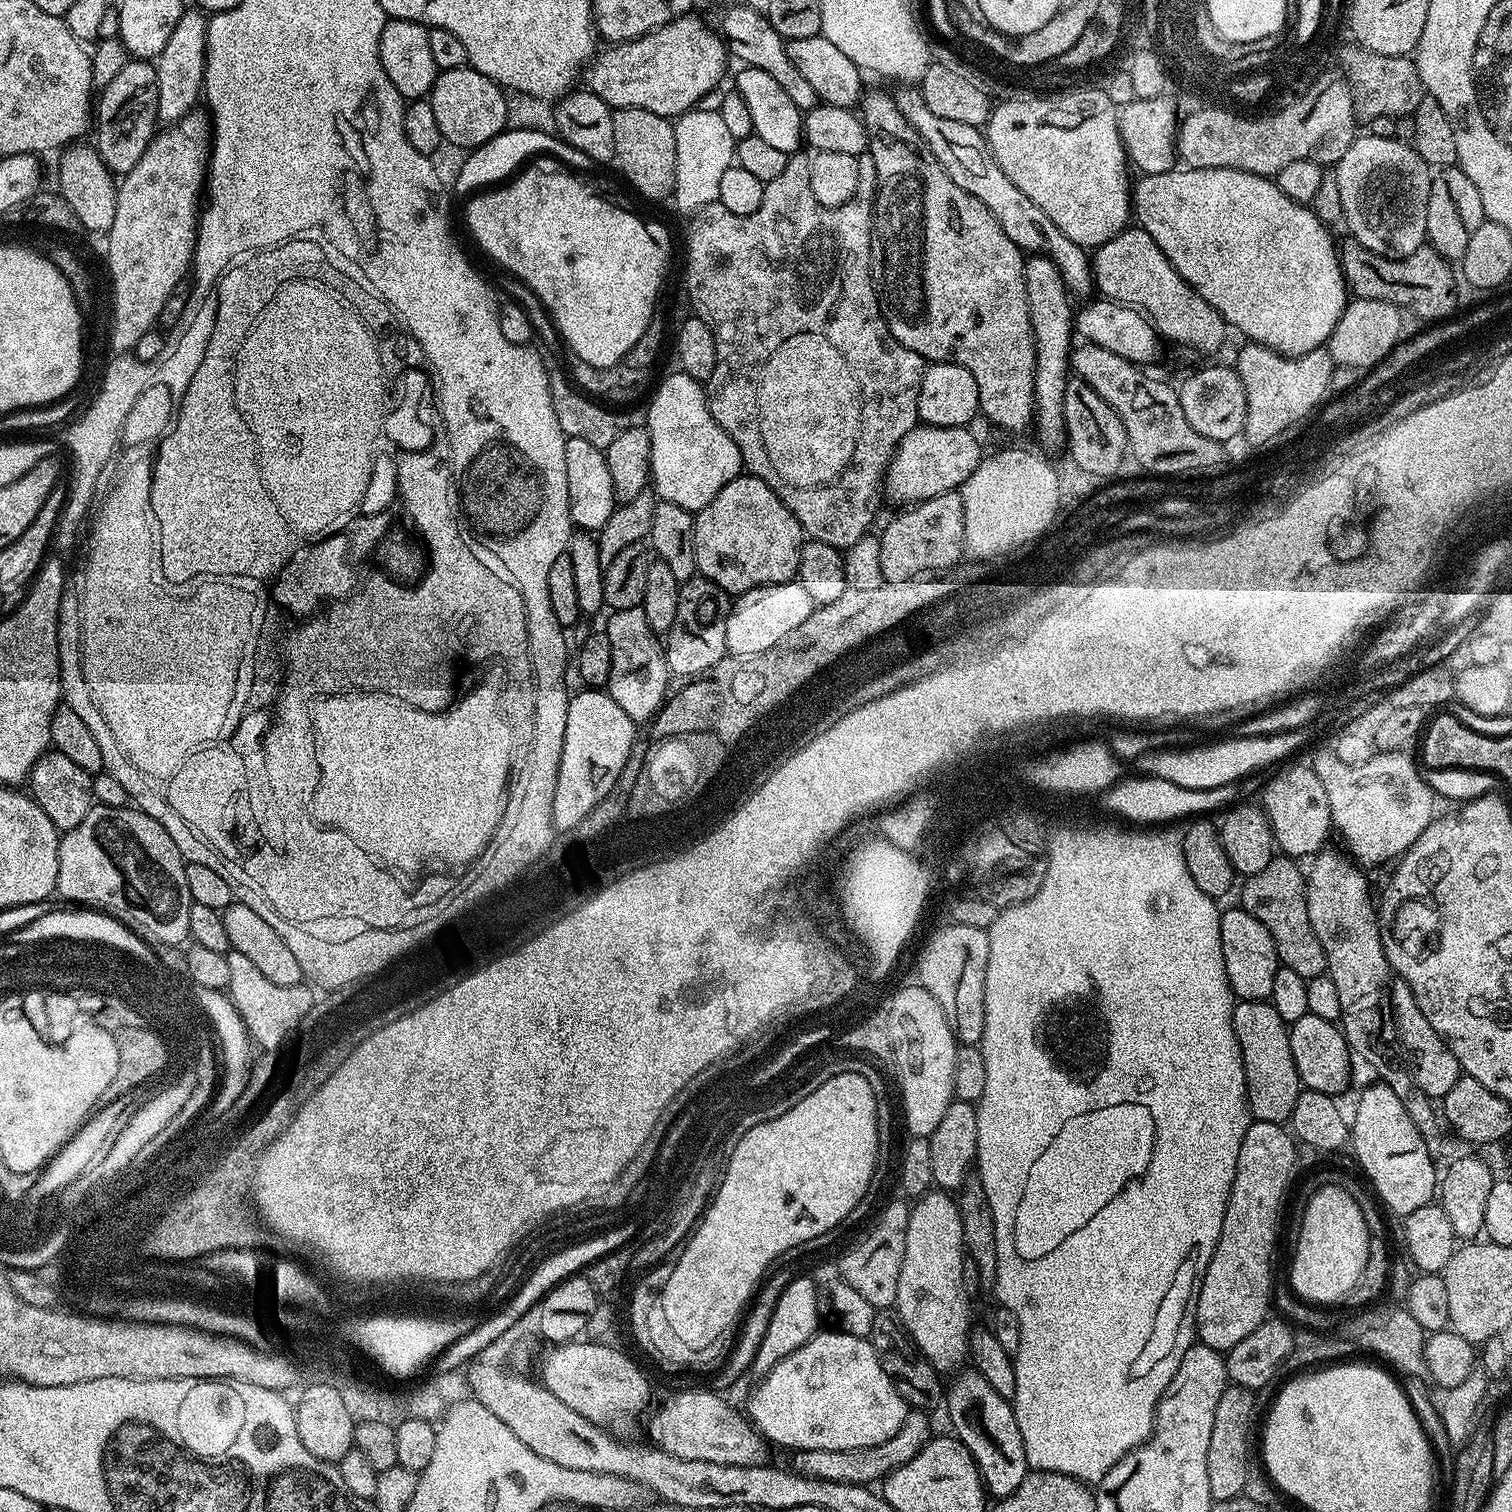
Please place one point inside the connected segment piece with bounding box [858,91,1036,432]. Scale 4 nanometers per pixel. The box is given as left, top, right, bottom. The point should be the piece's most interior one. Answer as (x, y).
(951, 285)

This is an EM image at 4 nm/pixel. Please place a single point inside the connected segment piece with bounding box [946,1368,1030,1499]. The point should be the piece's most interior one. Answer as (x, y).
(984, 1421)

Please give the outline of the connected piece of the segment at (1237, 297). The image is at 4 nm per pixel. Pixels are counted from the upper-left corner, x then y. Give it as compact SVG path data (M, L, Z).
M1181 167L1166 174L1154 174L1153 176L1141 175L1140 181L1135 181L1132 193L1131 211L1134 213L1134 220L1139 227L1154 238L1154 242L1166 254L1166 258L1178 270L1178 274L1186 283L1199 294L1204 301L1218 314L1222 314L1225 325L1229 329L1237 328L1245 337L1245 341L1253 344L1261 344L1270 350L1280 352L1284 356L1301 356L1315 348L1323 348L1332 337L1334 326L1342 318L1344 308L1350 302L1348 284L1344 281L1342 266L1340 265L1340 253L1337 241L1332 241L1329 225L1321 222L1312 213L1311 207L1306 204L1298 204L1292 200L1278 187L1275 179L1243 172L1237 168L1190 168Z

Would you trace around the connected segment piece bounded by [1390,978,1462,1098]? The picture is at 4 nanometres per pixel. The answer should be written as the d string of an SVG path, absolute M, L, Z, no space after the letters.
M1393 979L1390 991L1392 993L1392 1018L1396 1021L1396 1031L1400 1033L1400 1043L1404 1045L1416 1085L1433 1098L1442 1098L1450 1094L1454 1082L1458 1082L1462 1075L1458 1058L1454 1058L1450 1046L1440 1037L1438 1030L1434 1030L1434 1026L1426 1022L1426 1014L1422 1014L1422 1006L1418 1006L1410 986L1406 986L1404 980Z

